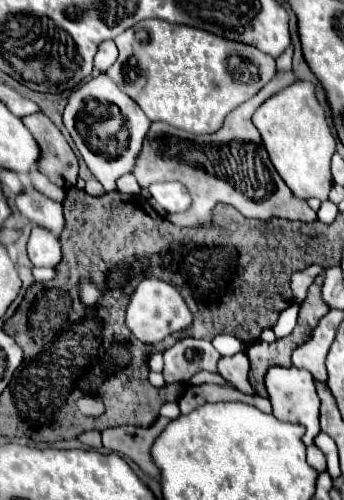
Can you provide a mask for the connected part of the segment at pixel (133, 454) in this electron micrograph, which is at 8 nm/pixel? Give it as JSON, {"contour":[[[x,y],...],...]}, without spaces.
{"contour":[[[157,418],[153,426],[139,428],[139,426],[113,426],[103,430],[103,446],[109,452],[121,454],[131,458],[145,474],[159,478],[159,470],[151,460],[151,444],[161,434],[161,430],[169,424],[167,418]]]}

